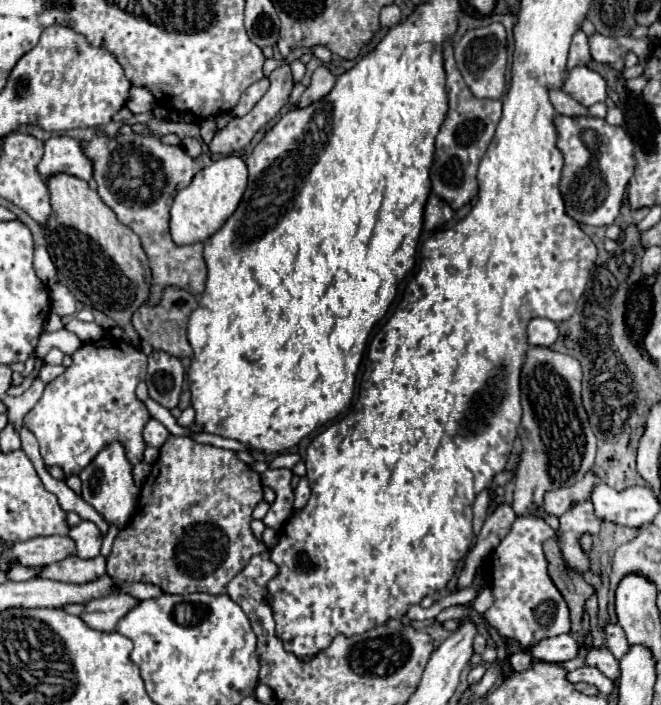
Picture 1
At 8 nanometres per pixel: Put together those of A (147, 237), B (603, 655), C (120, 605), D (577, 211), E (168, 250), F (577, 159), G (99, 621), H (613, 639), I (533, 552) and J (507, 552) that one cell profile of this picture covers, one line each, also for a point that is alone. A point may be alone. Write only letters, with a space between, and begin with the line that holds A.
A E
B
C G
D F
H
I J

